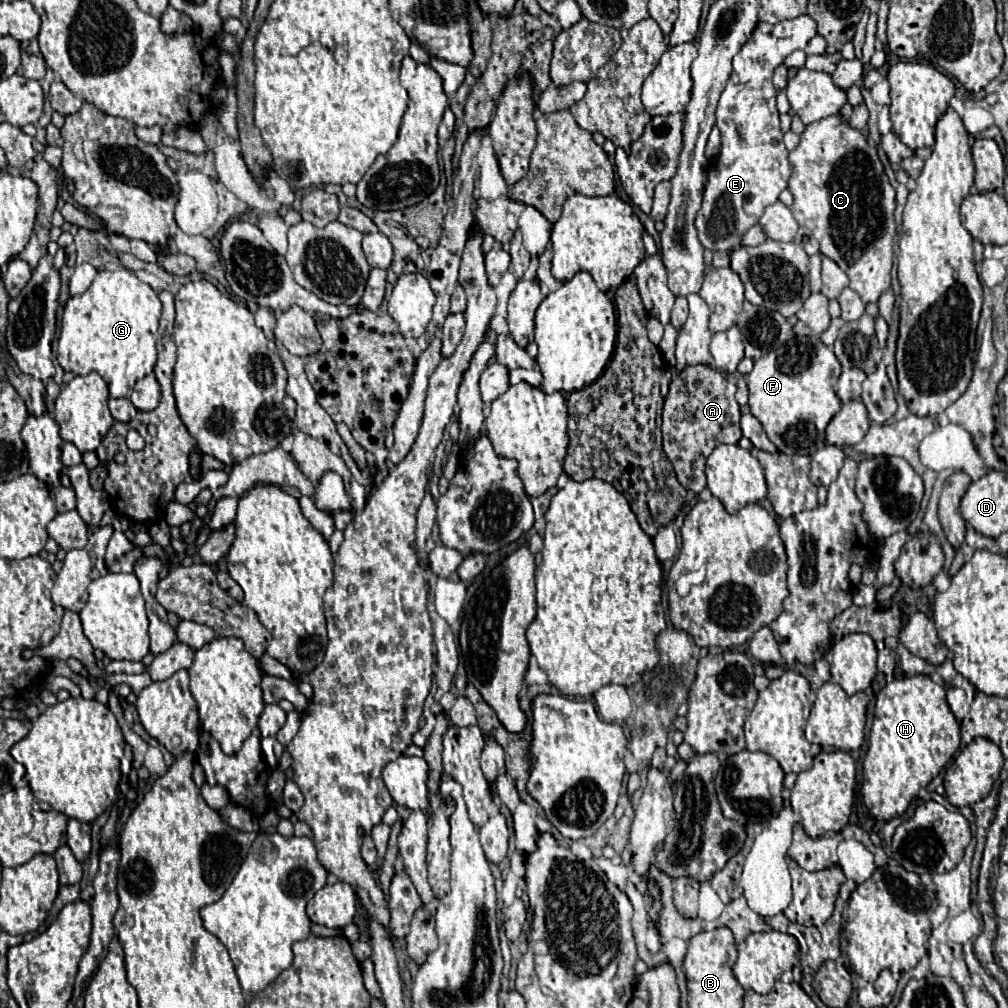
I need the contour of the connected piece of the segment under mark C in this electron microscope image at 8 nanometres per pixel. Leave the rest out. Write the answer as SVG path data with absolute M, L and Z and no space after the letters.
M834 114L832 118L822 118L820 122L812 122L812 124L806 126L806 130L800 134L800 144L790 152L790 162L794 164L794 170L792 170L792 176L790 176L788 190L790 190L792 196L794 196L794 204L790 206L794 218L798 220L800 226L806 226L806 228L818 238L818 242L820 242L820 252L822 252L824 256L832 258L832 260L848 274L848 278L850 278L850 288L860 294L862 302L864 302L864 304L878 302L878 298L890 288L890 270L892 270L892 262L894 262L892 238L894 238L894 234L896 234L896 226L894 226L894 206L896 206L896 204L894 204L894 196L896 196L896 192L894 192L894 188L890 186L888 176L884 174L884 168L882 168L882 162L878 160L876 150L868 146L868 142L866 142L866 138L864 138L862 132L854 130L854 128L852 128L850 124L846 124L846 122L840 122L840 116Z

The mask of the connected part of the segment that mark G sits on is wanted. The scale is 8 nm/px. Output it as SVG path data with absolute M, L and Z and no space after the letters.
M126 268L98 270L98 276L94 278L92 286L84 294L72 296L64 306L56 358L66 372L80 376L92 370L98 372L110 388L110 398L128 398L128 394L132 394L132 386L136 384L136 380L152 374L154 370L156 330L160 314L162 314L162 302L158 294L148 284L140 282L134 272Z

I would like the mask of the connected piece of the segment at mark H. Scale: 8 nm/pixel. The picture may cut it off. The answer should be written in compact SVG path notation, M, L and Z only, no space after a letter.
M884 648L878 651L877 670L890 684L886 684L876 696L876 712L870 730L870 746L864 758L862 784L864 804L874 820L904 816L910 802L918 796L918 790L926 788L930 780L938 776L960 746L960 724L946 702L946 688L924 674L894 680L896 663L893 650Z

